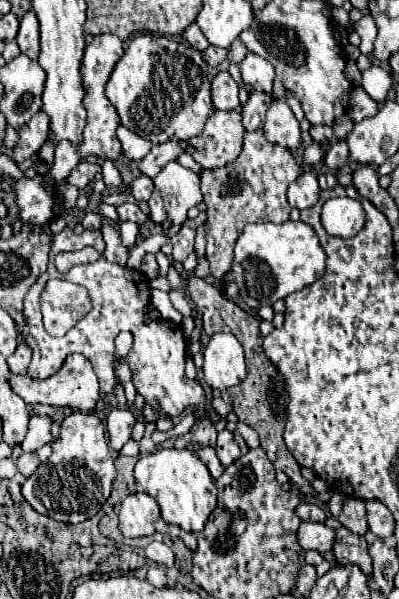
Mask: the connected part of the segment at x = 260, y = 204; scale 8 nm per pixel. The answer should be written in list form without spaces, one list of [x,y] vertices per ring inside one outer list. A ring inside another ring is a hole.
[[[262,129],[244,133],[244,147],[236,161],[218,167],[218,169],[204,169],[200,171],[200,187],[204,193],[204,201],[208,203],[208,229],[206,229],[206,259],[210,261],[210,275],[216,279],[216,285],[222,281],[222,277],[232,269],[234,259],[234,243],[238,235],[242,233],[246,223],[284,223],[290,215],[290,205],[286,201],[288,185],[300,175],[300,165],[296,163],[294,155],[286,151],[284,147],[266,143]]]

